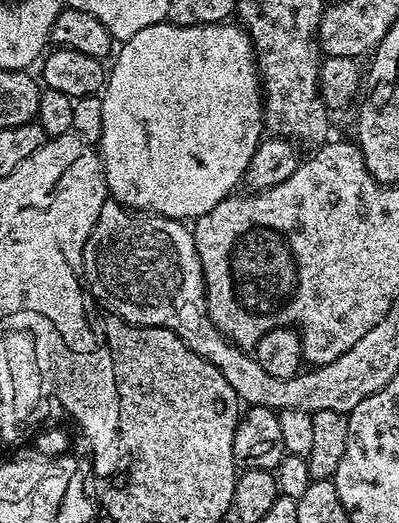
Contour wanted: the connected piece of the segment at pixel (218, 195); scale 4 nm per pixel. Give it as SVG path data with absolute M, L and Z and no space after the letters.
M163 21L148 29L140 29L131 39L125 40L122 47L113 56L114 67L109 68L106 86L100 98L104 105L104 129L100 140L102 171L106 175L106 190L117 202L127 209L139 213L163 215L179 221L193 221L208 213L222 199L227 198L235 190L237 183L243 182L248 165L256 153L258 144L264 138L262 122L262 89L258 64L254 57L254 45L241 26L230 21L209 23L199 27L178 27L175 23Z

